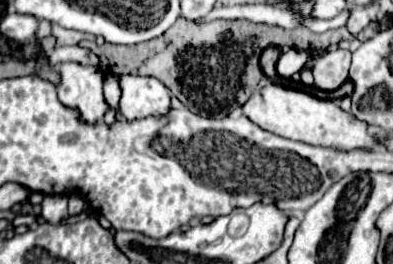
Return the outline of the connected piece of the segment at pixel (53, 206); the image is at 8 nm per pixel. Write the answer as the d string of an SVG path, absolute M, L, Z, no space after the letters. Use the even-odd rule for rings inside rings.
M53 194L45 196L41 202L41 218L49 224L59 224L63 218L69 216L67 212L67 196L65 194Z

